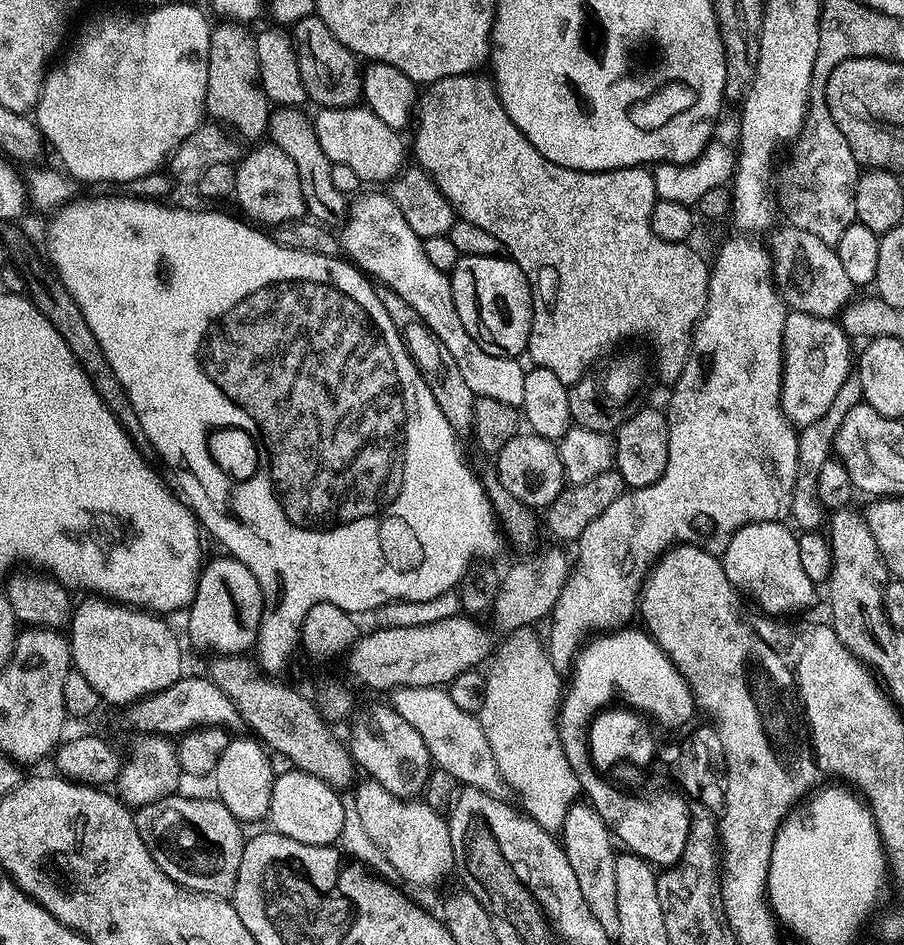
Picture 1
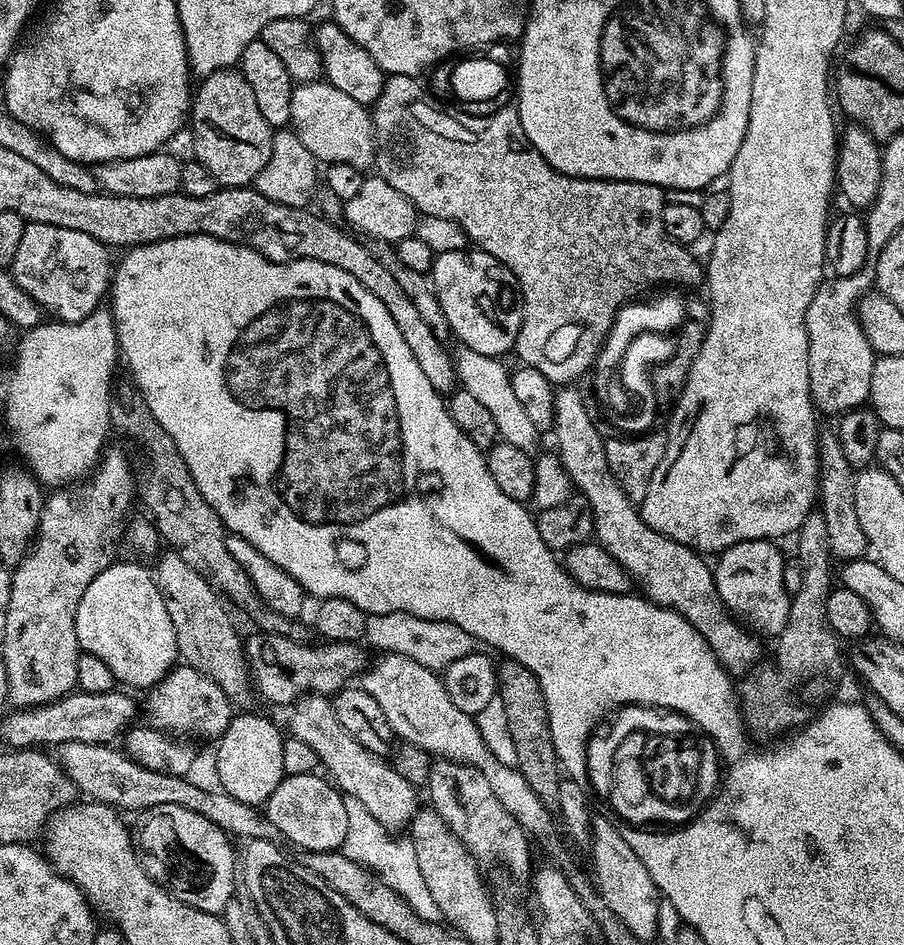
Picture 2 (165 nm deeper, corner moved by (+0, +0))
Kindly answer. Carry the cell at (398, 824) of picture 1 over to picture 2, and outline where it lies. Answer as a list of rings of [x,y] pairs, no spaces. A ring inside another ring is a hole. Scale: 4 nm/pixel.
[[[305,694],[291,708],[292,717],[288,720],[292,727],[289,728],[291,735],[302,738],[302,742],[307,742],[313,748],[320,759],[320,768],[344,796],[358,798],[358,802],[362,802],[362,806],[366,806],[366,810],[370,810],[370,814],[374,814],[374,818],[378,818],[378,822],[389,830],[397,830],[403,824],[404,827],[411,825],[418,811],[417,789],[406,782],[406,778],[402,778],[402,774],[398,774],[398,770],[394,770],[383,755],[362,746],[348,733],[346,726],[338,722],[338,714],[334,714],[329,697]]]

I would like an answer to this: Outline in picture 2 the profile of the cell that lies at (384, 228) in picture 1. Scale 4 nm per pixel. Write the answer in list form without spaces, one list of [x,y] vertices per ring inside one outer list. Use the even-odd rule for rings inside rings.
[[[463,346],[457,347],[457,349],[457,352],[454,352],[454,363],[459,387],[463,391],[474,394],[474,398],[478,398],[478,402],[482,406],[486,406],[486,410],[490,410],[490,415],[494,418],[496,435],[503,443],[516,446],[518,450],[523,452],[531,453],[532,447],[536,444],[538,429],[534,426],[534,422],[530,422],[526,410],[522,410],[522,406],[514,394],[509,369],[504,369],[500,365],[503,363],[495,356],[478,354]]]

